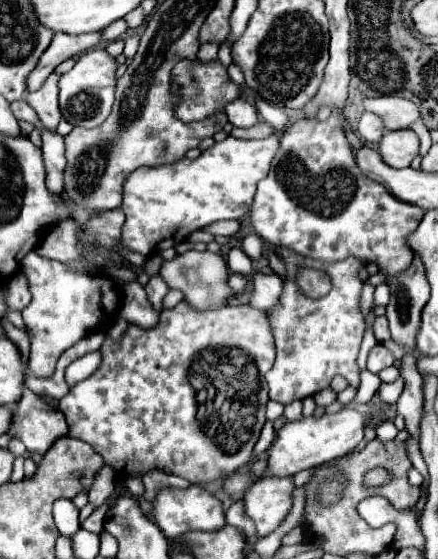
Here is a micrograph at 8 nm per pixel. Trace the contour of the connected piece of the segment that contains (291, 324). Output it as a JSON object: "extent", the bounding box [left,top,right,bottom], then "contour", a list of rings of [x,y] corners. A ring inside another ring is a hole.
{"extent":[266,246,366,404],"contour":[[[284,246],[276,248],[276,256],[286,264],[286,278],[278,302],[266,312],[276,342],[276,362],[266,376],[270,386],[270,400],[280,404],[304,400],[328,388],[336,374],[342,374],[350,386],[358,386],[360,368],[356,358],[366,328],[364,314],[360,312],[360,294],[364,282],[358,274],[366,264],[358,258],[346,258],[340,262],[320,262],[304,258]],[[296,266],[324,270],[332,280],[330,294],[320,300],[306,300],[306,296],[300,294],[294,282]]]}

